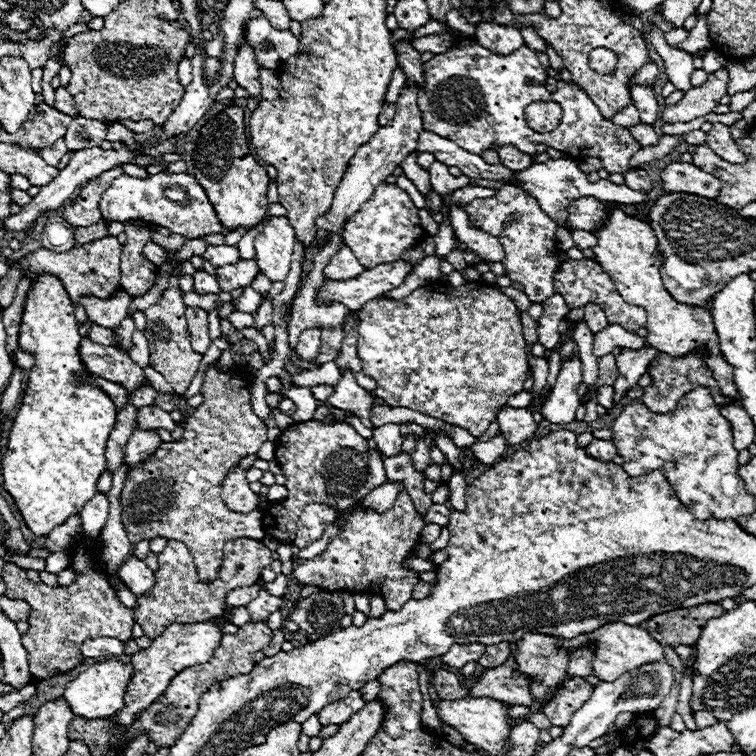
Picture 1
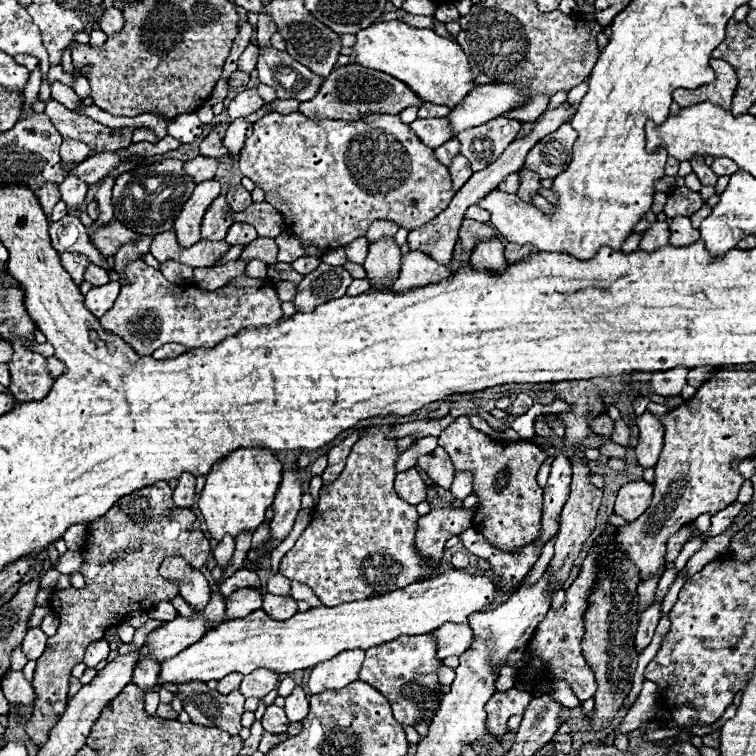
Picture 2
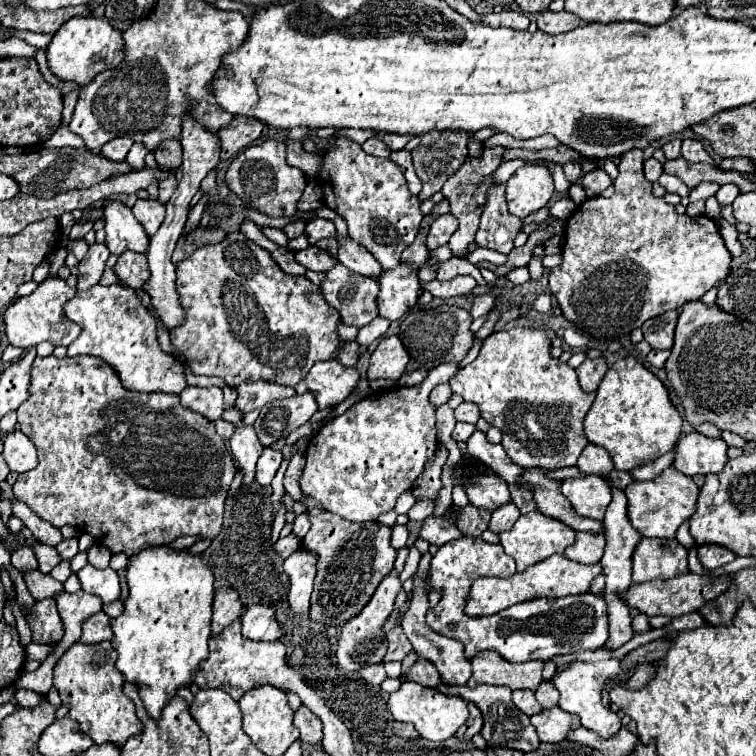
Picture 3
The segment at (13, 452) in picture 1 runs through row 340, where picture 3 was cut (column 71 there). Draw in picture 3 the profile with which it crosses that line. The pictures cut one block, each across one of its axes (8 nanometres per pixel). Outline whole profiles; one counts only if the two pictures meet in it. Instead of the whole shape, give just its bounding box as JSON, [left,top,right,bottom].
[46,16,124,86]

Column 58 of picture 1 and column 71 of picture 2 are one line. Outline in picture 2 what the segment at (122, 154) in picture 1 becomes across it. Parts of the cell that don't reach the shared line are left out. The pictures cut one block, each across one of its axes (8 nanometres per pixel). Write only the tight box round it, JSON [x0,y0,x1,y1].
[60,174,88,210]

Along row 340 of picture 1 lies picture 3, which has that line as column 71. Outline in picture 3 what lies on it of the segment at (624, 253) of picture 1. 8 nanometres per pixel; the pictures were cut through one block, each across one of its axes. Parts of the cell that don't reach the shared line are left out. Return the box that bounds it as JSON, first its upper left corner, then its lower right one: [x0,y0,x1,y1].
[54,642,142,748]

